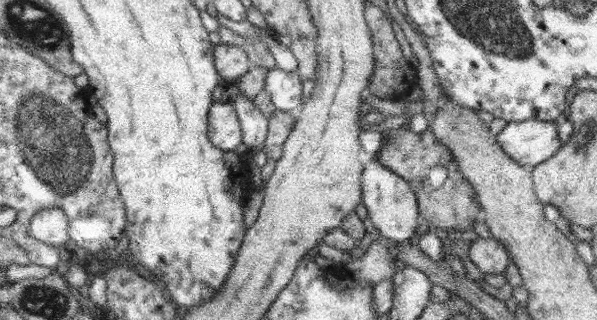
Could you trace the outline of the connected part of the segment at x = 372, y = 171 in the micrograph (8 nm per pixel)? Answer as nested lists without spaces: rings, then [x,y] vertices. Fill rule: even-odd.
[[[374,157],[363,168],[361,189],[361,203],[367,210],[367,217],[379,230],[384,241],[391,239],[393,242],[407,242],[416,239],[419,215],[417,199],[410,185],[401,176],[388,170]]]

